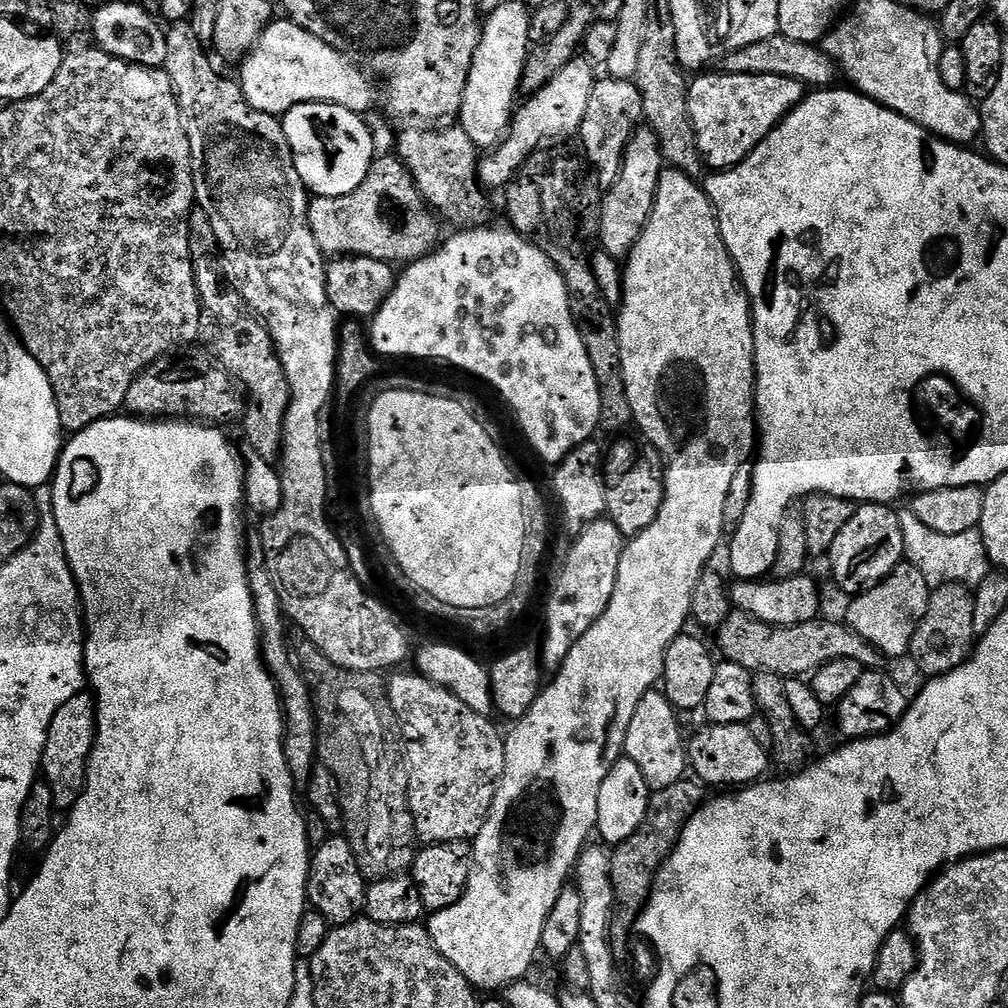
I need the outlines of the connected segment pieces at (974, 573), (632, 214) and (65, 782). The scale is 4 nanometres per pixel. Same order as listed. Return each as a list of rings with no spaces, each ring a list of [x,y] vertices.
[[[911,510],[901,511],[899,518],[907,563],[913,564],[922,578],[926,578],[929,589],[940,588],[944,584],[975,586],[988,576],[990,565],[979,530],[966,534],[938,534],[938,530],[930,530],[930,526],[918,522]]]
[[[647,126],[637,127],[624,151],[618,178],[607,189],[608,193],[603,193],[600,202],[598,244],[603,252],[617,258],[624,258],[634,246],[634,242],[638,242],[654,210],[658,182],[665,167],[664,155],[658,146],[658,138],[654,130]]]
[[[85,690],[74,694],[70,702],[58,706],[58,714],[50,722],[50,730],[46,734],[44,759],[42,761],[42,776],[50,786],[50,794],[54,794],[54,806],[57,810],[70,810],[78,802],[80,792],[84,789],[88,758],[92,755],[92,747],[96,741],[96,702],[91,691]]]

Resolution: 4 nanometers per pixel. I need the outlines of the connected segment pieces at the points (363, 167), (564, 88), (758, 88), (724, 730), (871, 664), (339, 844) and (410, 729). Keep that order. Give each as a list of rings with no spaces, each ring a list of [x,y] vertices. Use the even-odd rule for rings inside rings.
[[[299,104],[284,113],[282,123],[286,138],[290,142],[294,166],[309,193],[316,196],[341,196],[350,194],[350,190],[358,190],[358,186],[362,186],[362,178],[366,178],[378,152],[375,142],[372,141],[372,132],[364,125],[364,120],[363,115],[337,104]]]
[[[577,58],[566,62],[562,71],[554,77],[554,82],[542,86],[542,90],[531,93],[528,100],[519,105],[513,111],[512,122],[508,125],[508,131],[504,133],[504,139],[487,153],[488,156],[479,161],[478,179],[485,189],[507,189],[518,173],[520,167],[531,156],[541,151],[540,143],[553,136],[560,140],[563,136],[575,137],[582,126],[582,118],[586,118],[586,106],[590,106],[590,90],[594,90],[598,79],[593,65],[587,59]]]
[[[730,74],[700,76],[688,86],[688,109],[701,161],[712,170],[735,168],[804,101],[806,86],[794,78]]]
[[[747,723],[739,724],[708,724],[696,737],[687,741],[688,763],[697,781],[708,784],[732,784],[728,786],[747,786],[755,784],[765,775],[770,768],[769,749],[758,746],[758,741],[750,734]]]
[[[733,610],[722,622],[722,626],[715,629],[715,647],[725,661],[747,668],[753,674],[769,672],[781,678],[804,678],[816,672],[826,662],[834,662],[834,658],[850,658],[858,662],[865,670],[880,670],[885,667],[886,657],[862,634],[852,631],[847,623],[836,620],[814,619],[802,622],[798,626],[783,628],[767,624],[761,620],[748,616],[745,612]]]
[[[343,834],[329,835],[325,844],[315,849],[310,856],[308,904],[315,912],[322,914],[322,918],[326,918],[329,925],[348,924],[363,913],[365,891],[366,881],[354,858],[354,850],[350,846],[348,837]]]
[[[397,671],[397,676],[389,675],[388,701],[397,721],[402,725],[402,736],[406,741],[406,752],[410,757],[410,783],[408,794],[412,805],[412,821],[417,837],[425,845],[458,844],[475,841],[490,814],[496,789],[504,773],[505,737],[491,723],[489,717],[470,710],[450,690],[435,684],[425,676],[412,672]]]

